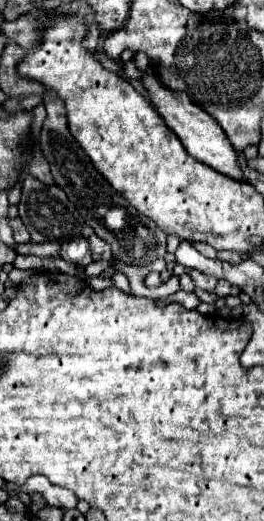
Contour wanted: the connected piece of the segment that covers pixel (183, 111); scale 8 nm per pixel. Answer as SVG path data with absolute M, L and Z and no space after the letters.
M152 69L144 71L144 85L152 97L152 105L156 107L156 111L162 115L164 123L176 133L176 137L182 141L182 145L186 147L186 151L202 161L204 165L216 169L222 175L228 175L236 181L246 181L240 165L238 165L238 155L232 149L232 143L228 141L226 133L220 129L220 125L216 125L216 121L210 117L210 113L204 113L204 109L200 109L198 105L192 105L190 97L186 93L172 93L168 89L164 89L164 85L160 85L158 77L152 73Z

